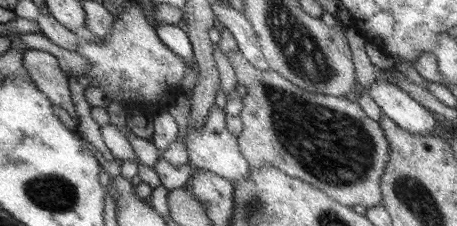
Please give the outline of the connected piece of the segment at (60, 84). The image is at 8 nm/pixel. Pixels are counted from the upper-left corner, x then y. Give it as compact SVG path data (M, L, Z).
M26 49L24 51L26 71L37 88L52 105L58 105L77 120L76 108L73 106L69 88L69 78L60 69L54 55L41 50Z

